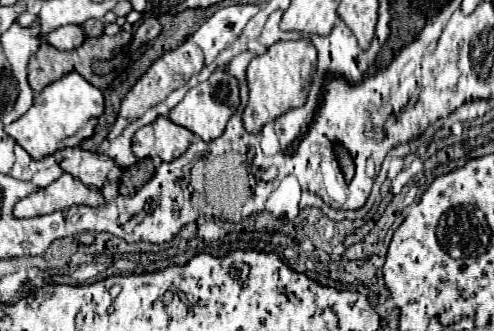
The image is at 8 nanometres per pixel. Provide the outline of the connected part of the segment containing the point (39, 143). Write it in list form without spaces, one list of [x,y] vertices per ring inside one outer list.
[[[67,73],[61,79],[47,85],[35,95],[33,107],[11,125],[5,125],[5,133],[11,135],[33,159],[53,155],[65,147],[77,147],[81,141],[93,135],[97,117],[103,113],[103,93],[87,83],[79,73]]]

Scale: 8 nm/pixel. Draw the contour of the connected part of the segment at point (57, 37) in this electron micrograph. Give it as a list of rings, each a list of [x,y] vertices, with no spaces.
[[[63,25],[51,33],[43,33],[41,39],[57,49],[75,49],[77,45],[81,45],[81,41],[85,39],[85,33],[79,25]]]

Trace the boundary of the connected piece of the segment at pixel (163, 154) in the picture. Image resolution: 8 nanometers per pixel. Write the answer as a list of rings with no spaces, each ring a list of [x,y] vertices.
[[[157,117],[133,135],[131,151],[137,159],[159,157],[161,161],[173,161],[187,151],[191,139],[193,133],[189,129],[171,123],[167,117]]]

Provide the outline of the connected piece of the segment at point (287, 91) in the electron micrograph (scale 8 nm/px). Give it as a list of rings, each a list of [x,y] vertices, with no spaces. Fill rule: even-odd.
[[[309,39],[283,41],[271,45],[263,55],[255,57],[247,67],[247,87],[249,101],[243,111],[243,127],[249,133],[259,133],[265,123],[271,123],[281,113],[301,107],[305,103],[305,93],[311,85],[311,75],[317,65],[317,51]]]

